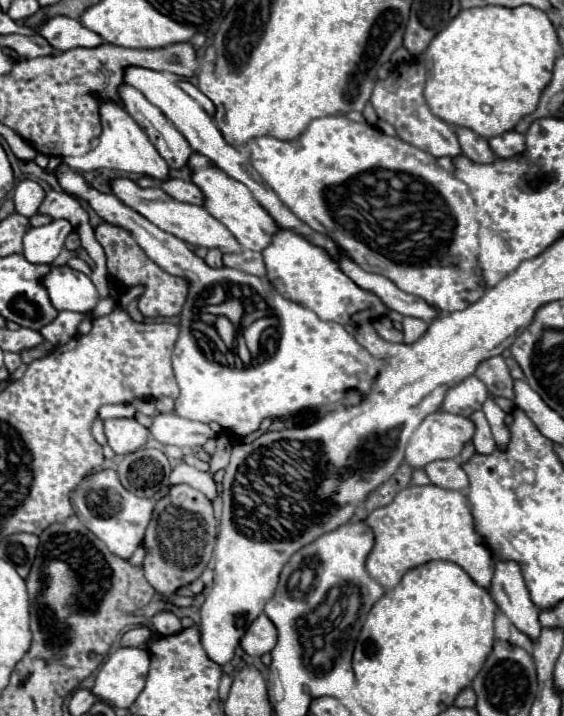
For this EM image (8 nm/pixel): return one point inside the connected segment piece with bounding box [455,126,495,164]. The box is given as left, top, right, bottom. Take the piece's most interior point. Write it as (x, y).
(473, 147)

